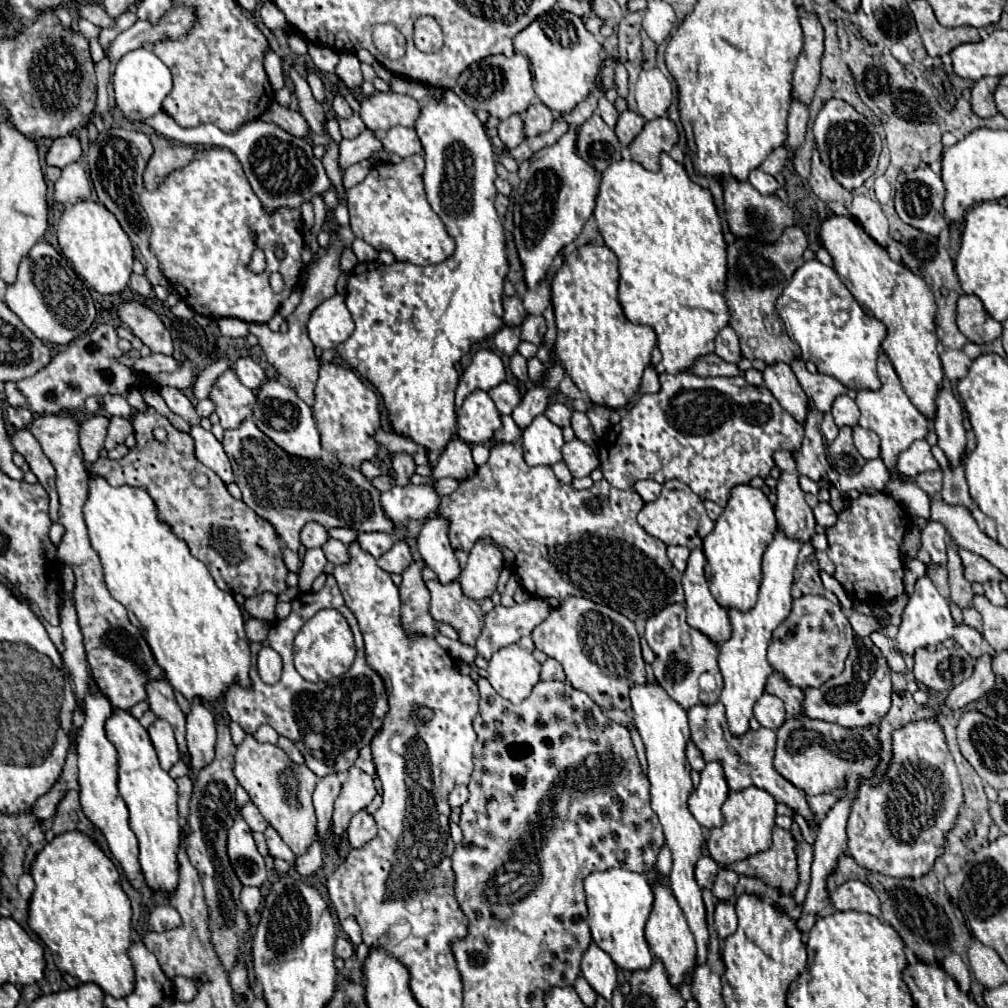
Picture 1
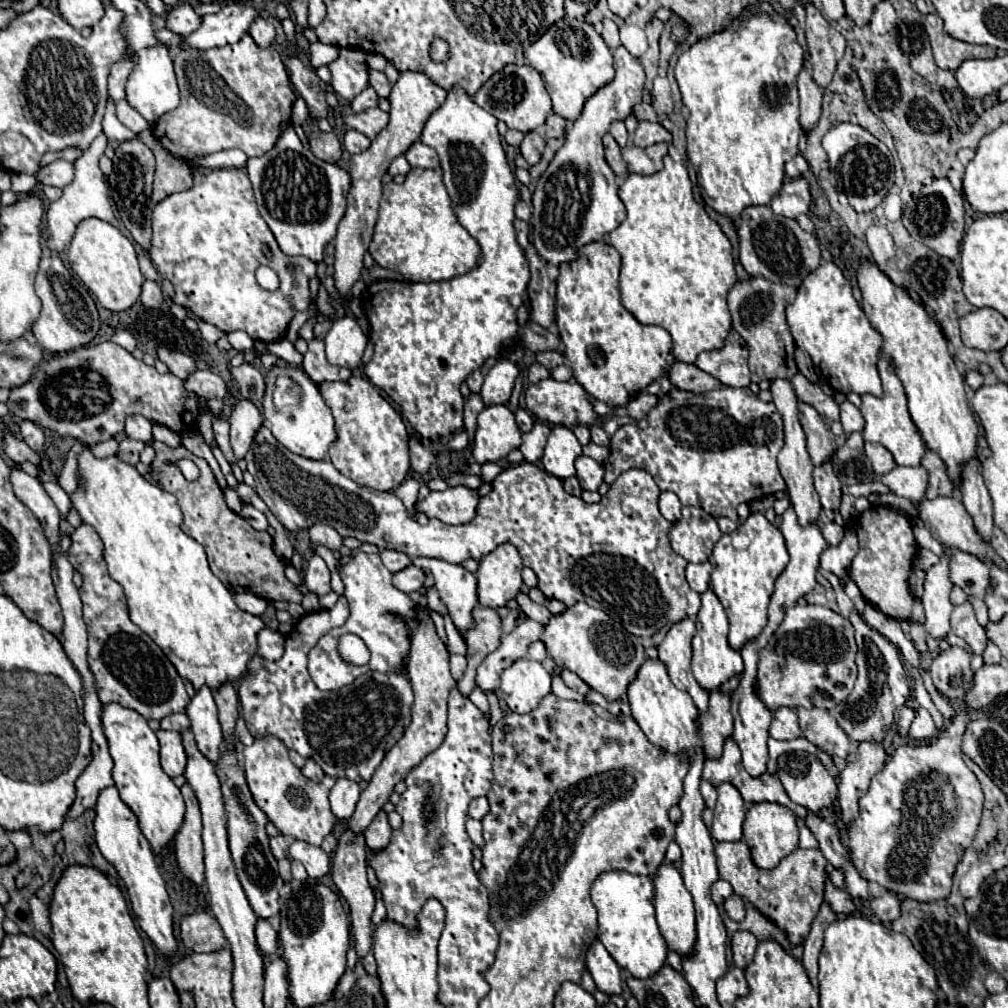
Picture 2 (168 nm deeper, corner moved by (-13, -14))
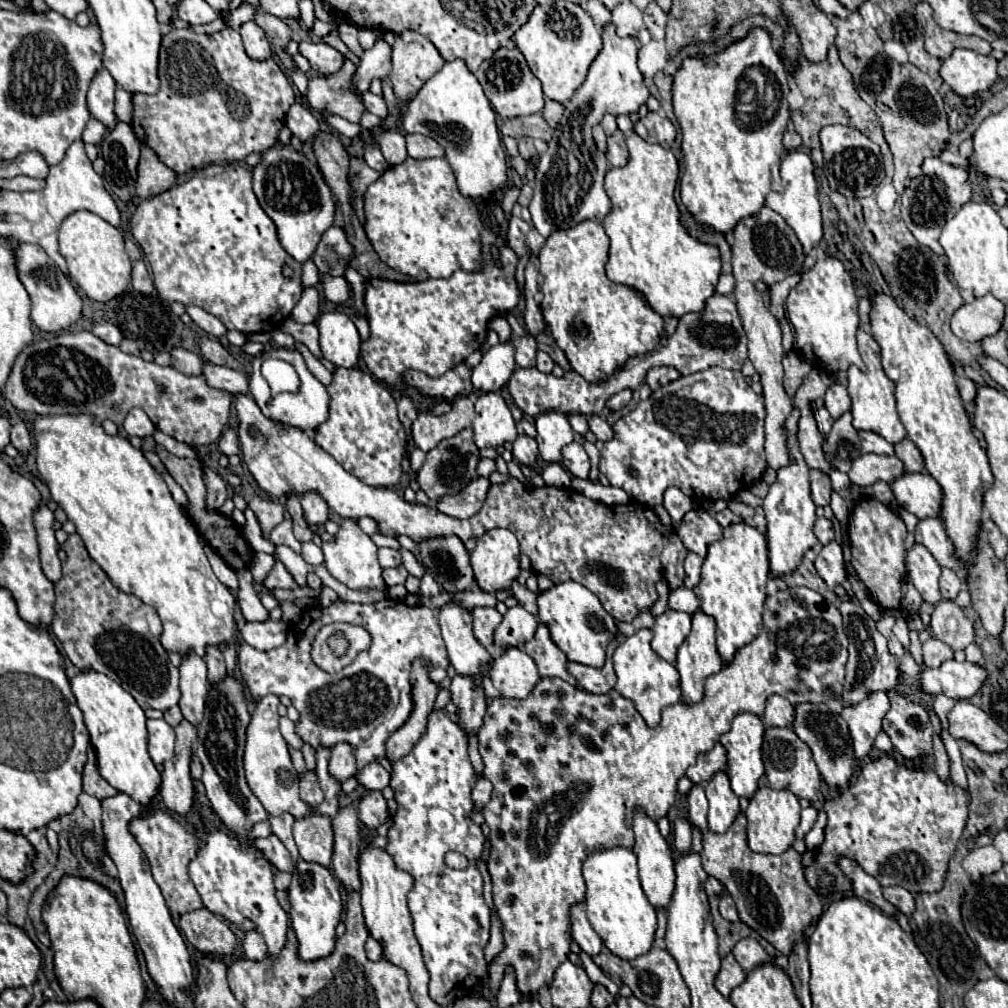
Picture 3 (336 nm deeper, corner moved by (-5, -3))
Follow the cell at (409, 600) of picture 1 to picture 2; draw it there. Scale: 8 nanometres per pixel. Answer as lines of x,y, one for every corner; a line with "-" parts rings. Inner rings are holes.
418,608
418,630
412,634
412,648
408,656
408,678
414,690
414,704
412,704
412,722
406,728
406,734
386,752
386,758
382,760
382,766
374,772
374,778
370,780
368,788
362,790
356,812
348,820
348,826
356,832
366,830
366,826
372,822
372,818
380,812
382,804
392,794
394,786
404,780
404,776
430,752
434,752
446,738
446,700
450,688
456,684
450,676
450,654
446,644
436,632
432,614
428,608

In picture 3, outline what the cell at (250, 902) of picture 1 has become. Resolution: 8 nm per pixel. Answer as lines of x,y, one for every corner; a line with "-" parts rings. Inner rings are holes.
256,929
246,933
246,939
244,939
242,945
244,945
244,953
246,953
246,957
250,961
262,961
266,957
266,953
268,953
266,941
262,939
262,935

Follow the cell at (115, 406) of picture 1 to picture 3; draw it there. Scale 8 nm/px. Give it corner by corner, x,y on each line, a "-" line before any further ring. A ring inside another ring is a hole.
132,409
124,421
124,429
128,435
136,435
136,437
150,437
154,435
156,427
150,423
148,415
142,409

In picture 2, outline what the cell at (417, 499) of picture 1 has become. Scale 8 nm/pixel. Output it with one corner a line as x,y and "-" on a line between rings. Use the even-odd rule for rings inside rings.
458,486
458,488
448,488
444,492
430,492
428,498
422,502
416,502
414,508
408,512
412,518
416,514
426,514
428,518
440,518
446,524
464,524
470,522
476,514
476,504
480,496
476,490

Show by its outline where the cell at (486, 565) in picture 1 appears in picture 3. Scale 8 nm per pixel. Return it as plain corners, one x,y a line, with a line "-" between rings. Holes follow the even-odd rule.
490,529
470,553
472,569
480,589
496,593
510,589
512,581
520,575
520,547
510,529

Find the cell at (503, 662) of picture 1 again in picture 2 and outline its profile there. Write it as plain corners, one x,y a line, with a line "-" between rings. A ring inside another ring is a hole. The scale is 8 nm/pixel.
520,658
502,672
500,690
512,712
526,714
538,708
540,700
550,694
550,682
550,672
540,662

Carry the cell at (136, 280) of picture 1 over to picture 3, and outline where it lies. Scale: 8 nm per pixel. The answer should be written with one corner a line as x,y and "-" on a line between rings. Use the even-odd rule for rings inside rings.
144,261
132,263
132,285
136,291
146,293
146,295
150,295
154,291
154,283
152,283
152,277
150,277

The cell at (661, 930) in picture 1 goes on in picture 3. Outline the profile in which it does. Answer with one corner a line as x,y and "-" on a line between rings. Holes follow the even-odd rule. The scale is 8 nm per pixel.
634,809
634,835
636,835
636,845
634,853
638,857
638,875
642,881
642,889
648,897
648,901
654,907
668,907
670,895
674,893
674,861
672,861
672,851
666,843
666,839
660,835
658,825
652,817
642,813
642,809

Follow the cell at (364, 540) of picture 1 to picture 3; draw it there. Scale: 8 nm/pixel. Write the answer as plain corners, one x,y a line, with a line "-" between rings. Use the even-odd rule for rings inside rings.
380,547
380,549
378,549
378,559
380,559
380,565
382,565
382,569
388,569
388,567
398,567
398,565
402,565
400,551
396,551
396,549

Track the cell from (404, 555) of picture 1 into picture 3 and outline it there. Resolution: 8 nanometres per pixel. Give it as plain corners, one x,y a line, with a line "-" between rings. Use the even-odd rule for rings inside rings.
402,565
394,567
394,569
384,569
382,571
382,579
384,579
384,583
388,587
392,587
392,585
404,585
406,577
408,577
408,571

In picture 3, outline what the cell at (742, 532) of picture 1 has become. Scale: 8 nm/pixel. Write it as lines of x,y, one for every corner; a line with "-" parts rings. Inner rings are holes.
746,523
730,525
724,539
708,547
698,585
702,599
700,609
716,621
716,647
724,663
734,661
736,651
746,643
752,643
758,637
758,631
762,631
762,607
766,599
768,571
770,561
766,535

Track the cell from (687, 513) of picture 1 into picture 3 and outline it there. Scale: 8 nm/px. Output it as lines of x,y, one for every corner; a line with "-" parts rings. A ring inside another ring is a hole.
692,509
678,523
676,535
680,537
680,541
688,551
704,557
708,551
708,545
722,539
722,527
706,511

